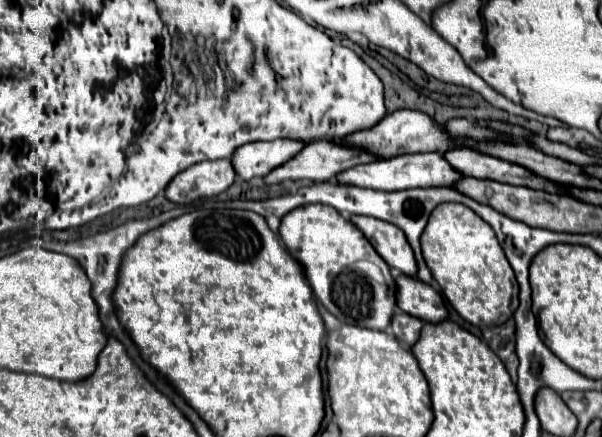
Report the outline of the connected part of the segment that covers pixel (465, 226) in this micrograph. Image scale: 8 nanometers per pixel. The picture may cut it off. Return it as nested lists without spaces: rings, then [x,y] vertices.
[[[440,204],[422,234],[422,254],[454,310],[474,326],[496,326],[518,308],[518,284],[494,230],[464,204]]]

